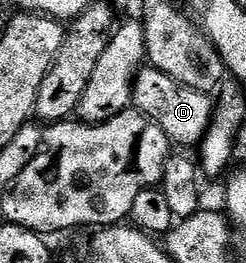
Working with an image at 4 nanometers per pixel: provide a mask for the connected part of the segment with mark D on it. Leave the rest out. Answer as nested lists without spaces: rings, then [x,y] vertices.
[[[143,66],[133,79],[132,107],[143,113],[148,120],[155,121],[174,145],[193,144],[197,146],[204,138],[209,123],[213,121],[215,100],[208,92],[200,92],[191,86],[183,86],[175,82],[175,78],[163,74],[157,68]]]

